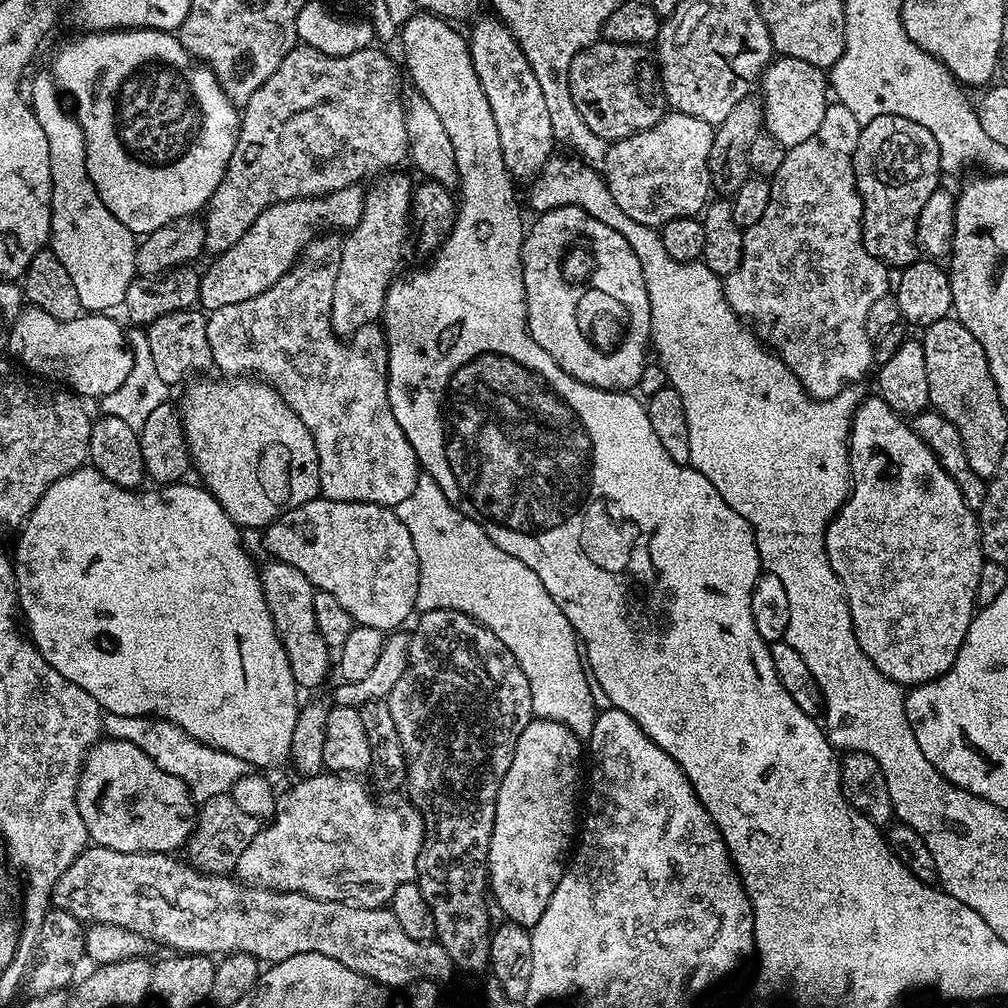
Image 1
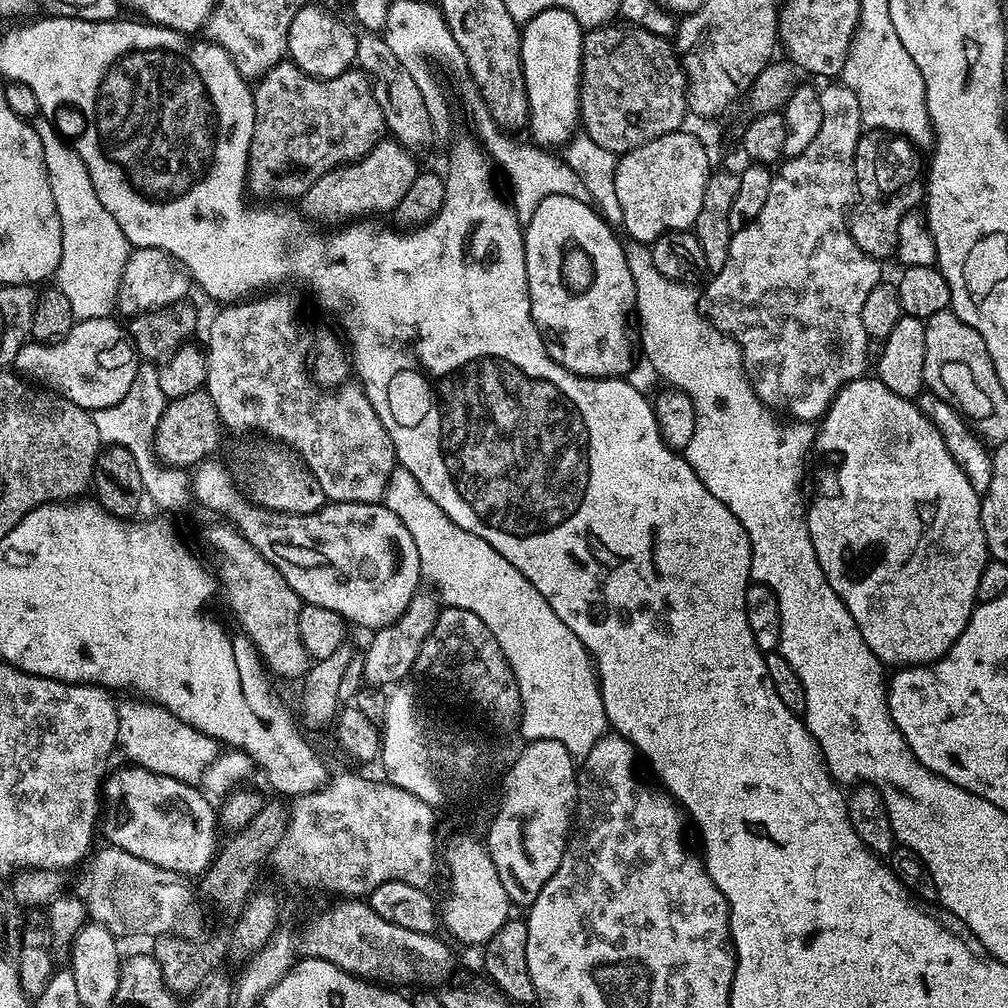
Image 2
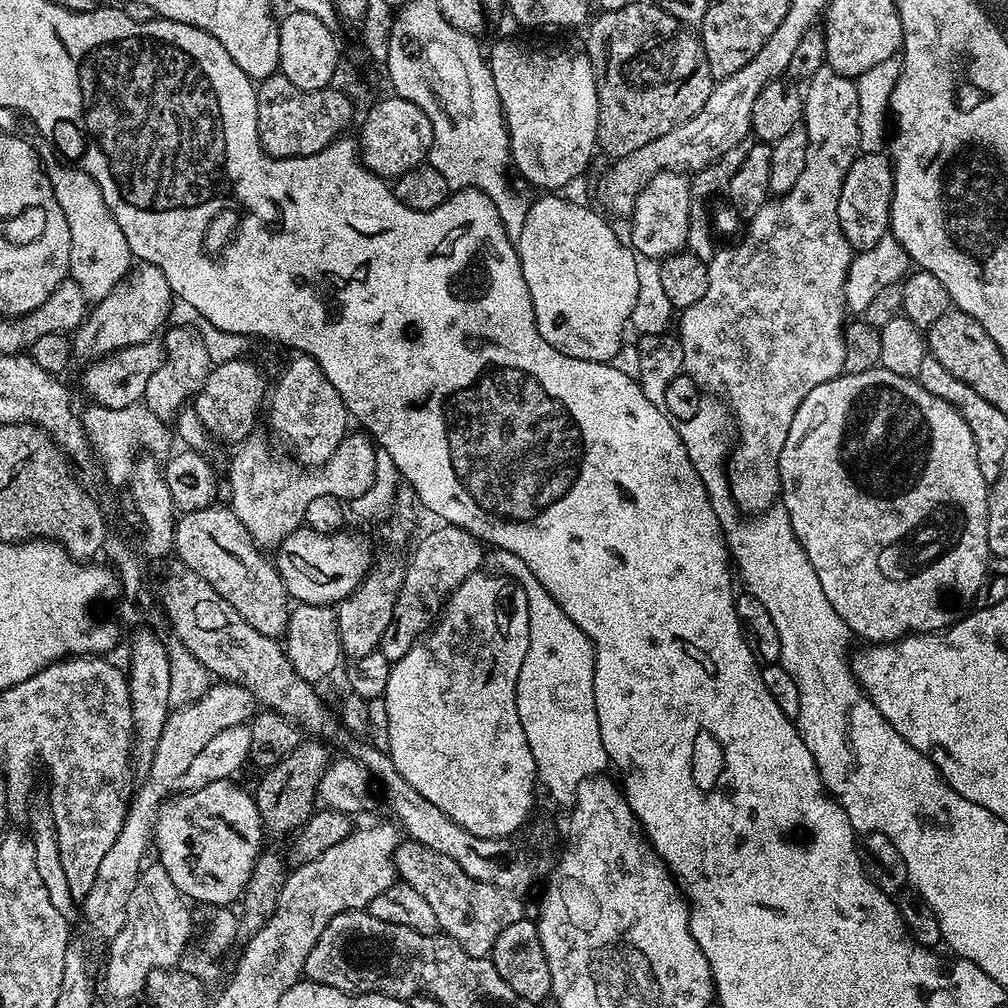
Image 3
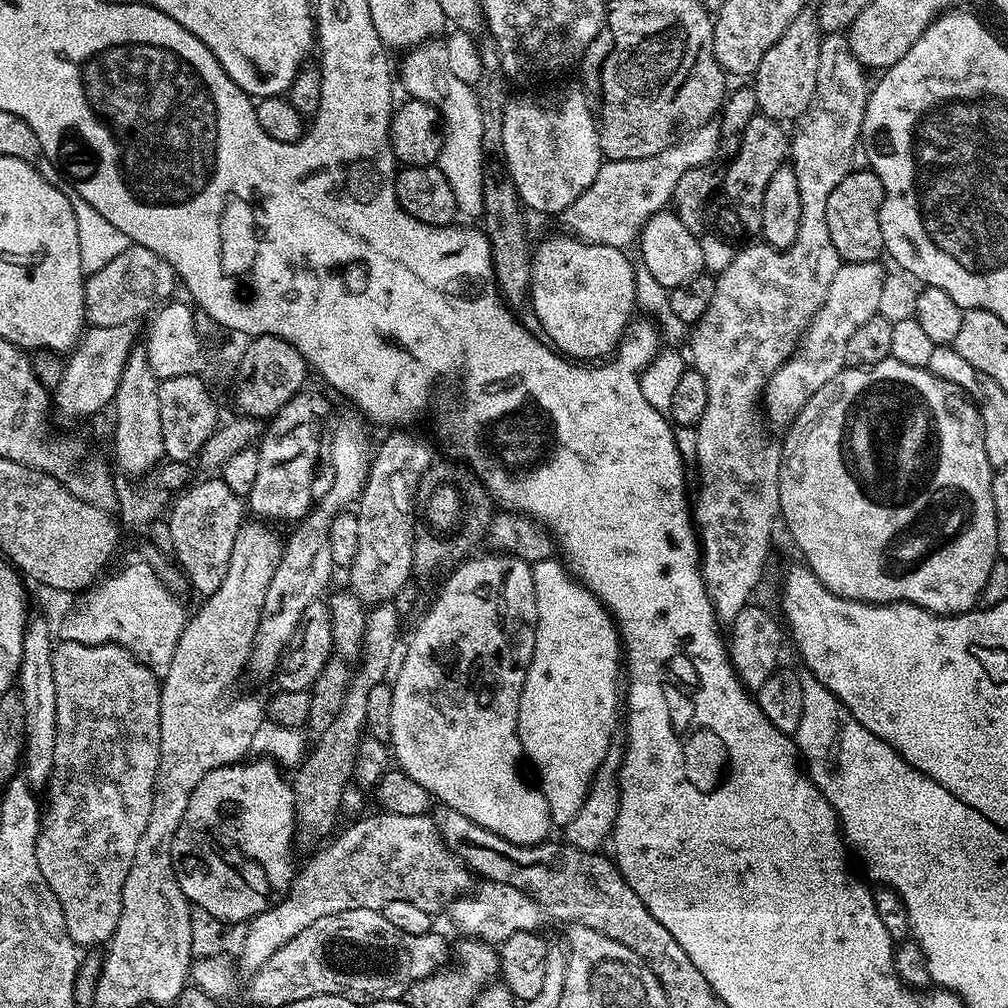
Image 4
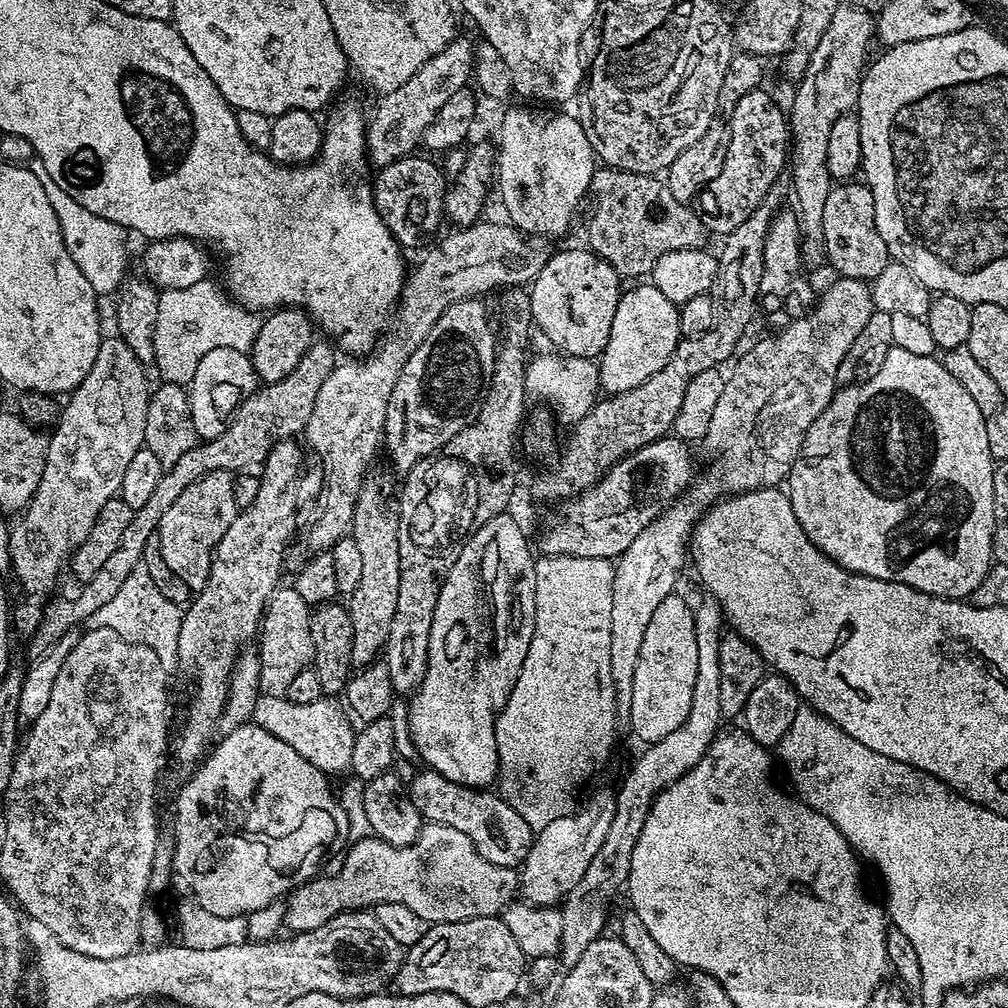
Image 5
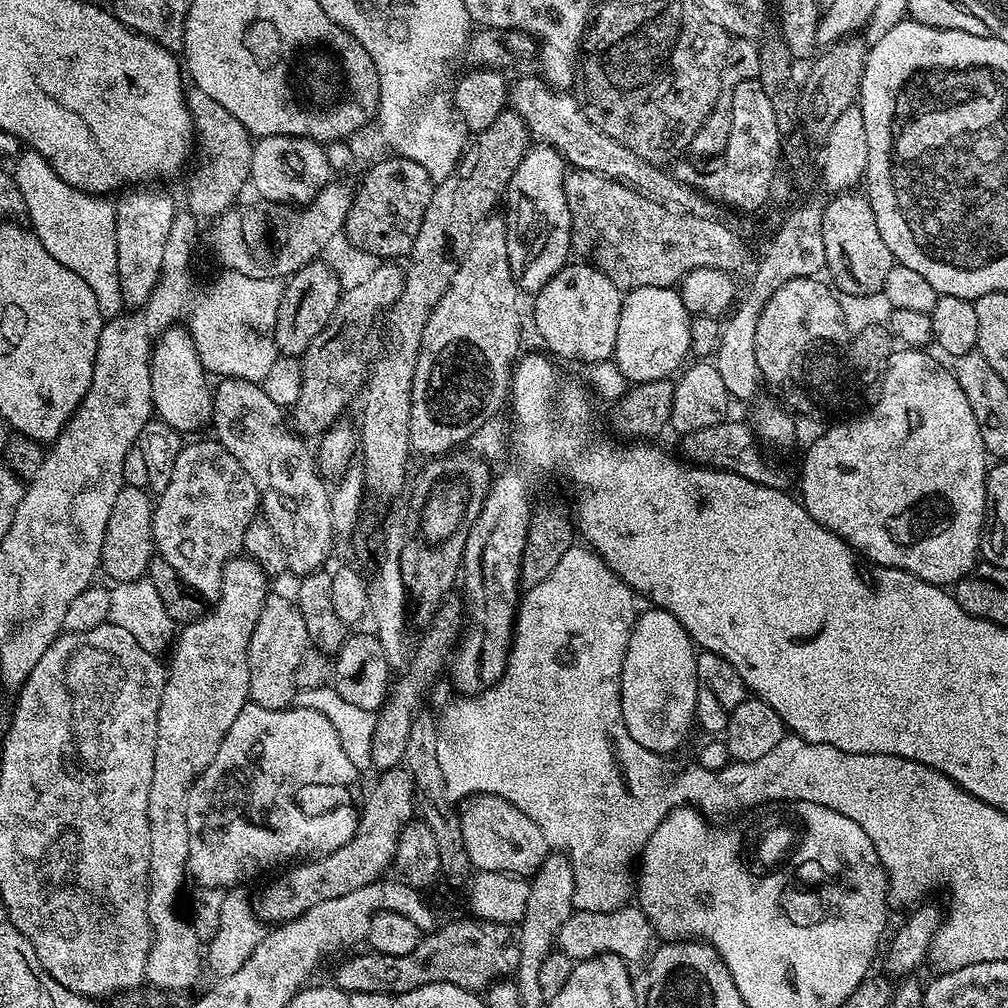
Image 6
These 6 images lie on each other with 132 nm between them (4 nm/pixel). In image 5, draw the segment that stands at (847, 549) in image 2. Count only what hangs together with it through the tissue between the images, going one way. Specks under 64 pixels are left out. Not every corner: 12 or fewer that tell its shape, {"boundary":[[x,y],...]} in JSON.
{"boundary":[[893,346],[786,491],[847,572],[964,600],[992,568],[986,422]]}

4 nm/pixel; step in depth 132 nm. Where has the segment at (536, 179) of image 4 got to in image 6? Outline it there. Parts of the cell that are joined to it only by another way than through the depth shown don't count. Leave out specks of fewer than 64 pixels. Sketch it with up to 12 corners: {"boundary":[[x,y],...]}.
{"boundary":[[529,147],[506,189],[510,270],[524,294],[569,263],[566,161]]}

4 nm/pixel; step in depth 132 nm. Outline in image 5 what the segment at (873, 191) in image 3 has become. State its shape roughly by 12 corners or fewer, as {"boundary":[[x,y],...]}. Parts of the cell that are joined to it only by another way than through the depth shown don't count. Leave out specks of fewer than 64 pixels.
{"boundary":[[867,183],[826,194],[827,263],[871,282],[890,263]]}

